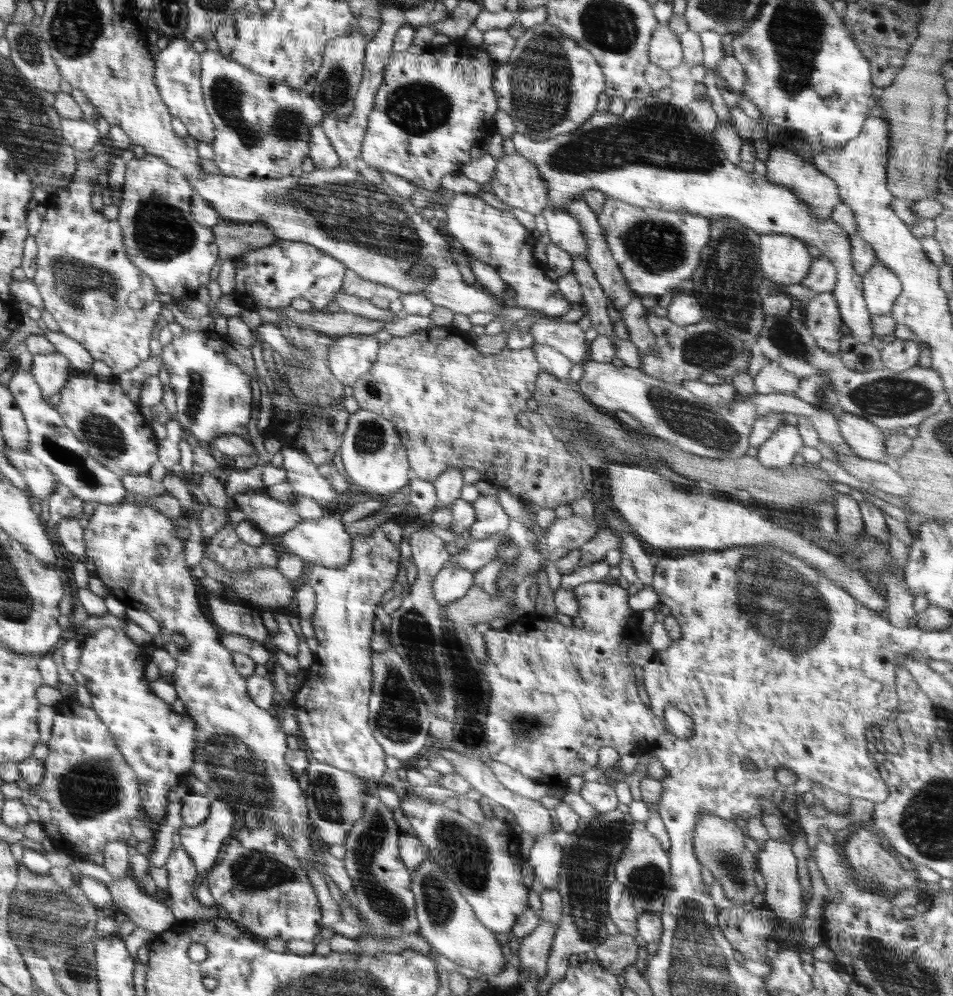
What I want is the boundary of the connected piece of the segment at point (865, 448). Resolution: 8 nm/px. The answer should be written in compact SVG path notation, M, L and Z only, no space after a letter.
M846 411L837 422L842 438L859 458L887 462L887 457L883 454L886 442L884 430L865 418Z

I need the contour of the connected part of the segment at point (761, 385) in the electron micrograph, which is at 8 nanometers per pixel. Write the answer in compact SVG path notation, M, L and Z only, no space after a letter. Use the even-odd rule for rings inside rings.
M766 361L753 378L753 382L758 394L786 392L794 395L794 392L798 390L800 379L792 372L786 372L784 368L780 368L777 362Z

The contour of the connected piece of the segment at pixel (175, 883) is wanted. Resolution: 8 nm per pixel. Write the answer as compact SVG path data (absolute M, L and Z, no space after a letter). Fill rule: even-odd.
M176 845L166 861L168 870L169 907L177 923L208 922L218 918L217 905L206 907L198 901L194 892L196 865L182 845Z

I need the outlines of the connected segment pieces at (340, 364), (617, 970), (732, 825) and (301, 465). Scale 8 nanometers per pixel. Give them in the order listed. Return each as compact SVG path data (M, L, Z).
M373 335L337 337L328 350L332 374L344 386L355 386L358 377L366 375L379 354L380 343Z
M614 934L608 936L593 950L596 953L600 966L603 966L610 974L618 976L623 974L630 964L640 962L637 959L640 946L630 934Z
M702 814L696 822L692 840L696 859L712 872L715 882L722 886L730 901L735 905L743 905L756 899L760 894L754 880L754 872L758 870L757 854L745 848L744 832L734 820Z
M283 446L282 464L286 468L286 479L290 480L290 486L298 494L310 497L328 510L337 505L338 492L332 488L332 484L317 471L317 466L307 458L300 450Z

